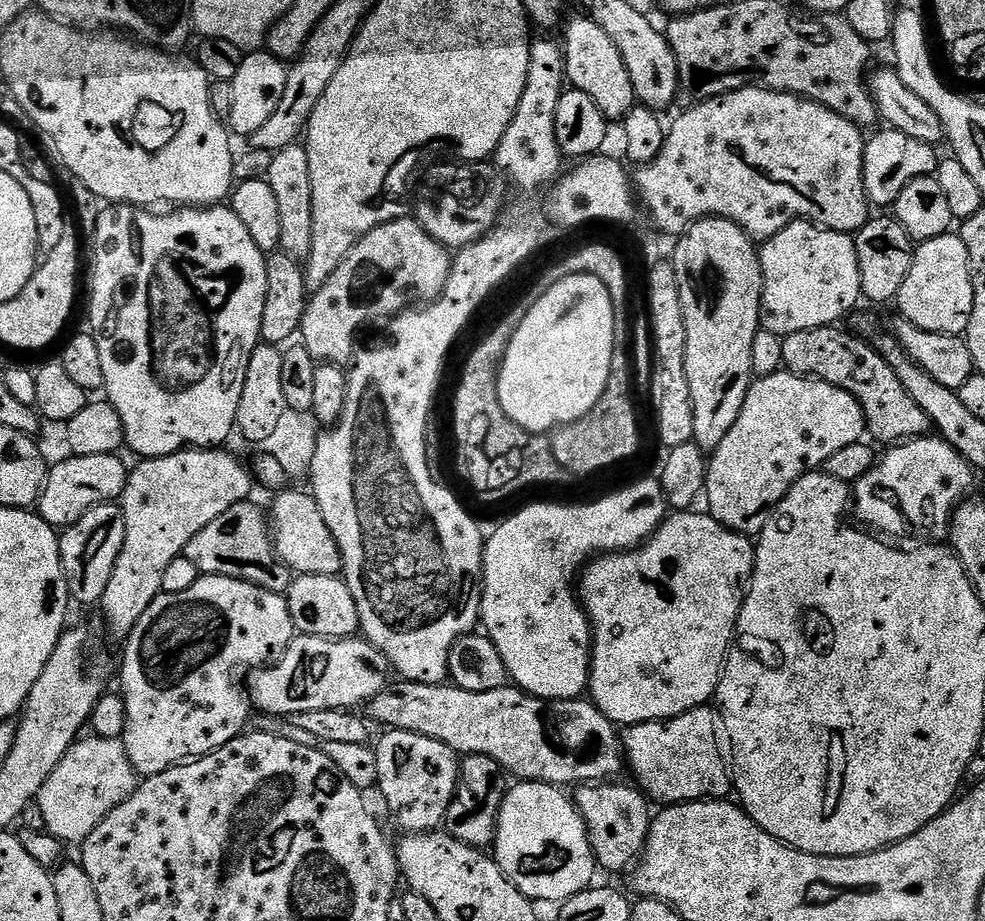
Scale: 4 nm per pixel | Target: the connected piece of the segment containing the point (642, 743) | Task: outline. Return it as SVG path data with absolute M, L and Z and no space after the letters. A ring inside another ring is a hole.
M711 707L691 708L673 720L651 720L645 724L634 724L625 727L622 732L622 755L627 767L632 767L636 775L635 783L641 792L653 801L661 800L664 806L683 804L694 800L719 800L729 795L734 781L726 767L726 756L720 753L720 740L716 737L718 732L718 716Z

